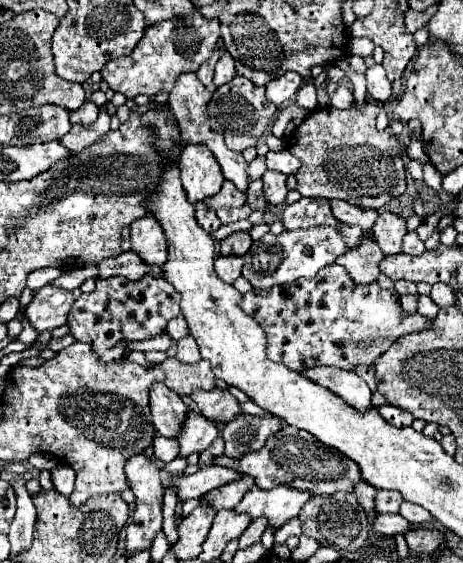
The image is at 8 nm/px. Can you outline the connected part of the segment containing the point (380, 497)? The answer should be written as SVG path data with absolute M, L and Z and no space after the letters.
M377 491L377 497L375 497L375 509L377 513L399 513L399 507L401 507L403 499L397 491Z

